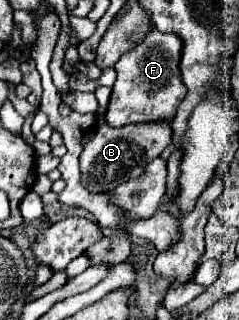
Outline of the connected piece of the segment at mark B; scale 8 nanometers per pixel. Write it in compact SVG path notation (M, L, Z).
M106 122L96 126L94 136L84 144L80 154L80 182L86 190L94 194L112 192L120 182L128 182L138 178L148 162L162 154L162 150L170 144L172 128L168 122L152 122L144 126L124 126L112 128Z

